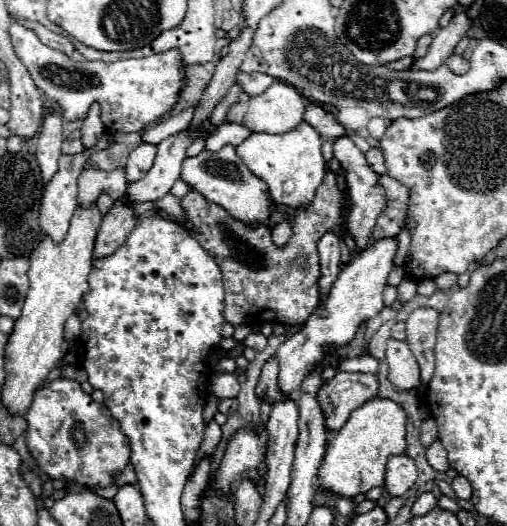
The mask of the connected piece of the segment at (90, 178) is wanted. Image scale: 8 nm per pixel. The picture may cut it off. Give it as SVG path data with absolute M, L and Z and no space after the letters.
M83 168L79 176L79 206L89 208L97 202L99 194L109 194L113 200L121 200L127 188L125 180L125 170L117 168L111 172L105 170L93 170L93 168Z

